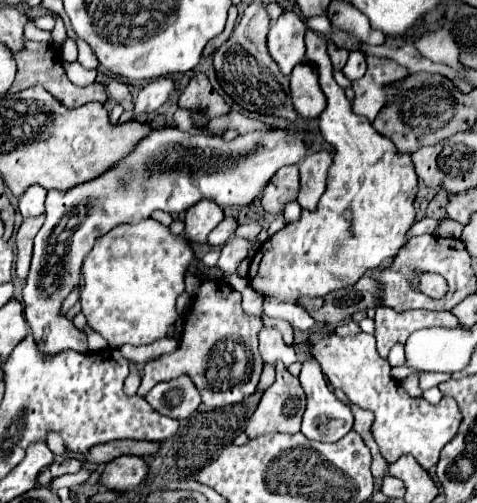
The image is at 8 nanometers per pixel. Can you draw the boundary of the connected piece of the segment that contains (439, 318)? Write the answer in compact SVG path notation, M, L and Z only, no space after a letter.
M379 306L375 314L375 338L377 352L381 358L387 358L389 350L395 344L405 344L405 340L419 328L429 326L457 326L457 318L451 312L433 312L433 310L405 310L395 312L389 306Z

